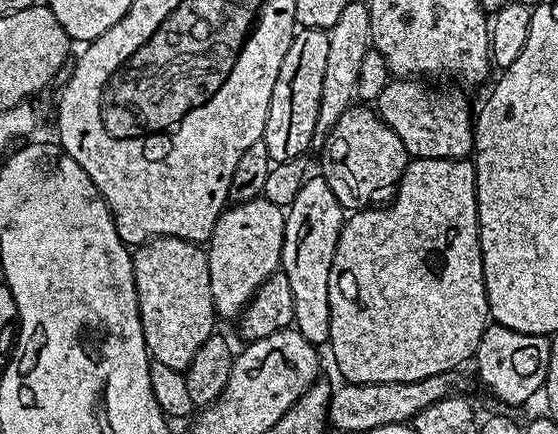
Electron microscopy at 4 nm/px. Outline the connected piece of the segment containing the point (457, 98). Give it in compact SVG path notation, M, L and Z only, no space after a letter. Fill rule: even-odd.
M393 79L381 91L377 112L405 143L412 158L454 157L467 159L475 147L475 121L467 97L459 89L434 89L423 79Z

